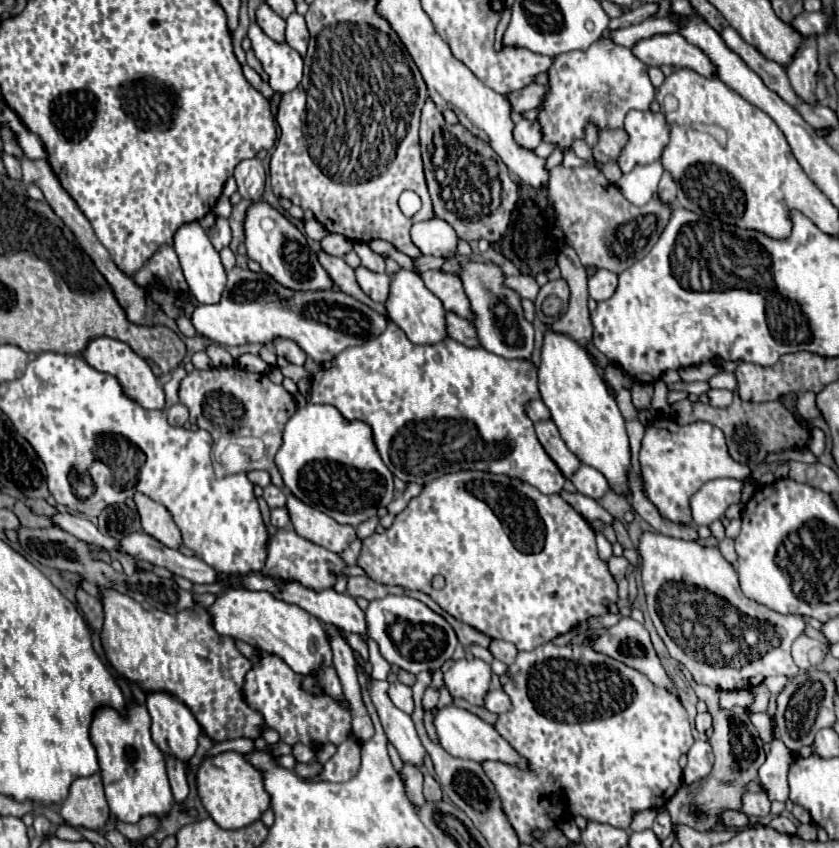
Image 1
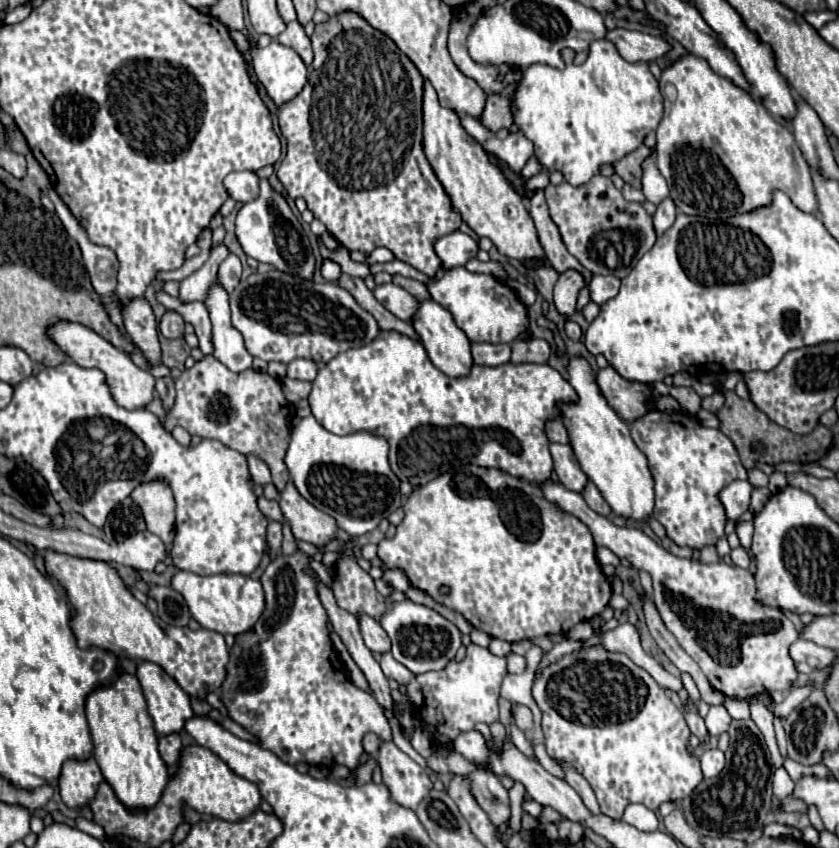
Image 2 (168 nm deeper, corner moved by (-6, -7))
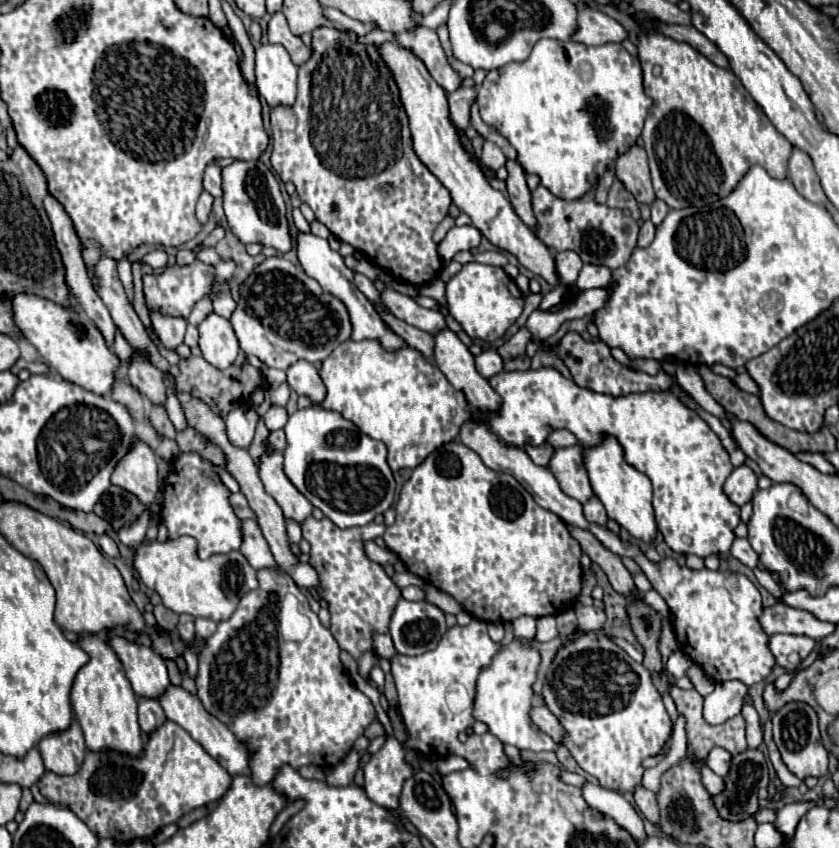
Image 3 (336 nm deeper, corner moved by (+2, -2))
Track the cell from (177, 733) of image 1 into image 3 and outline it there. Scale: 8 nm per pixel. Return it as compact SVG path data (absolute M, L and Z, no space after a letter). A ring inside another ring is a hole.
M121 637L111 639L113 651L119 655L125 675L137 697L159 699L169 689L169 675L165 661L157 657L149 647L129 643Z

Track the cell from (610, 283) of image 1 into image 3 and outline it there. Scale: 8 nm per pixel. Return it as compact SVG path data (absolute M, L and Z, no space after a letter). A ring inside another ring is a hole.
M583 265L579 279L577 279L577 287L581 291L585 289L603 289L611 283L611 271L603 265Z

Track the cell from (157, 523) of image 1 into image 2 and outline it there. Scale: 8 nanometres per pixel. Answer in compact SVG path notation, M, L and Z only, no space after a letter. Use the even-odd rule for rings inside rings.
M145 482L133 490L131 498L139 504L147 530L171 546L175 536L175 500L167 482Z

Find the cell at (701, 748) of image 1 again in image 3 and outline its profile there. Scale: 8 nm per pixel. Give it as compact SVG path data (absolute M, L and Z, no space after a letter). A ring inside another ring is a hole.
M713 747L711 751L709 751L709 755L707 755L707 767L709 769L713 769L717 775L725 775L727 771L729 771L729 761L731 761L731 753L729 751L725 751L725 749L721 749L721 747Z

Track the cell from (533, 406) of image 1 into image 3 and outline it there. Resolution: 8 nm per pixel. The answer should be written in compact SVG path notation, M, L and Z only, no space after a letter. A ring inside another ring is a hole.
M557 429L557 431L551 431L551 435L547 437L547 443L553 447L569 447L569 445L577 445L577 437L567 429Z

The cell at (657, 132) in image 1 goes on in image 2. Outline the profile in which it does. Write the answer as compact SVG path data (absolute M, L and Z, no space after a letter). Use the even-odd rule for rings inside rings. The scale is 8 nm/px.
M651 154L645 162L643 162L643 194L649 202L653 204L661 204L667 196L669 196L669 188L665 178L661 176L661 172L655 166L655 154Z

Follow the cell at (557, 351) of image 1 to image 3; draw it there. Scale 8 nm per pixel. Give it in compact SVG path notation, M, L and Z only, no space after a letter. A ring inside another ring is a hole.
M605 435L599 445L583 447L583 459L585 459L585 469L589 475L593 493L607 509L609 519L615 519L635 539L653 541L657 533L657 523L651 507L651 481L645 473L633 469L633 465L625 461L619 441L613 435Z

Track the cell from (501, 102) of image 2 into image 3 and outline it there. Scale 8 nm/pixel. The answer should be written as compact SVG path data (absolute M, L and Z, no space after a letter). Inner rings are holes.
M461 87L449 97L449 111L453 117L453 123L465 131L471 127L471 105L477 101L477 89L475 87Z

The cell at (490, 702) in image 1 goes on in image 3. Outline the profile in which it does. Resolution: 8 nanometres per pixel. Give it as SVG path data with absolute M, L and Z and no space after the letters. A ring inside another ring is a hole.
M533 707L533 709L529 711L529 717L531 717L533 725L537 725L543 733L547 733L549 737L553 737L553 741L561 743L561 737L563 737L561 725L559 725L559 721L549 713L547 707Z

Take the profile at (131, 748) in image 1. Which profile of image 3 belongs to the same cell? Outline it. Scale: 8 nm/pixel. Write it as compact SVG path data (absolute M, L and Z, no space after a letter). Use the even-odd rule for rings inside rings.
M87 635L79 645L91 657L75 677L71 689L71 705L77 723L85 733L85 743L89 751L121 751L129 757L143 755L143 735L137 723L137 697L131 689L129 679L125 677L123 665L117 653L99 637Z

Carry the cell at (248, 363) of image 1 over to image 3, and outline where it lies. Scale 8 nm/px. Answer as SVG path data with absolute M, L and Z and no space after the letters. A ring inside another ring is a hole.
M211 311L199 325L199 347L203 357L217 369L227 369L239 355L239 341L229 319Z

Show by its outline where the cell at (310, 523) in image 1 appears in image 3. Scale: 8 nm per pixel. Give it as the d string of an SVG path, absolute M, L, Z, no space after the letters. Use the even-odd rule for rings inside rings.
M273 431L269 435L269 451L261 457L259 475L265 485L265 491L283 509L283 515L301 525L307 517L313 515L313 505L287 479L283 471L283 449L285 449L285 433Z

